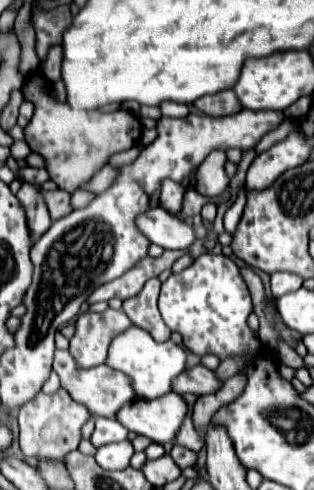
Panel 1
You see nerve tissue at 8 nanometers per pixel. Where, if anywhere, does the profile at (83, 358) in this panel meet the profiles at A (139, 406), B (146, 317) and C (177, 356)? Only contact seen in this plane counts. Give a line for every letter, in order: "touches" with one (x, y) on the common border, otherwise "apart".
A: apart
B: touches (127, 316)
C: touches (113, 338)

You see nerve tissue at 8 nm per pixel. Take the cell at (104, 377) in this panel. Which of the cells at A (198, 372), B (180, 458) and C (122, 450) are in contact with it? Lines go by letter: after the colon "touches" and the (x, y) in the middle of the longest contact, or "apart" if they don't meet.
A: apart
B: apart
C: apart

